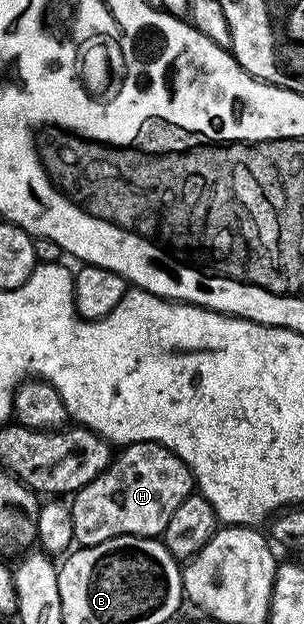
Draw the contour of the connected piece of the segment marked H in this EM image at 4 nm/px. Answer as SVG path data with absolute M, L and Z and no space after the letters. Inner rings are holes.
M130 442L122 450L125 451L122 454L120 451L100 476L72 495L73 541L78 547L103 544L103 540L111 540L115 536L157 538L164 535L167 520L171 520L175 508L179 508L179 504L183 504L183 500L187 500L187 496L194 493L193 473L189 471L187 463L175 456L175 452L154 442Z

